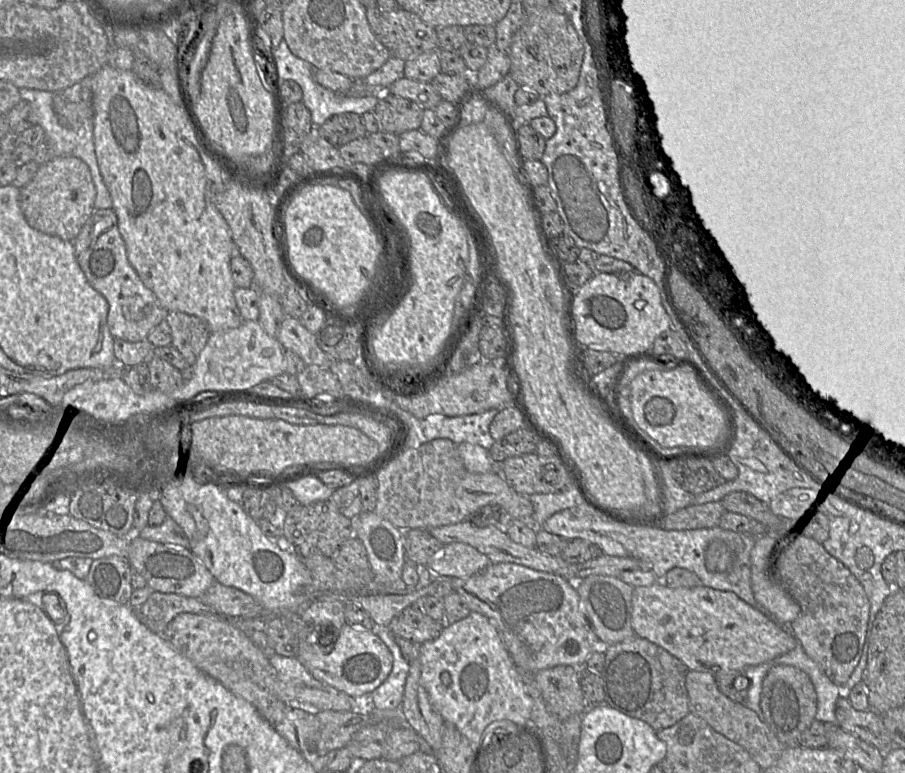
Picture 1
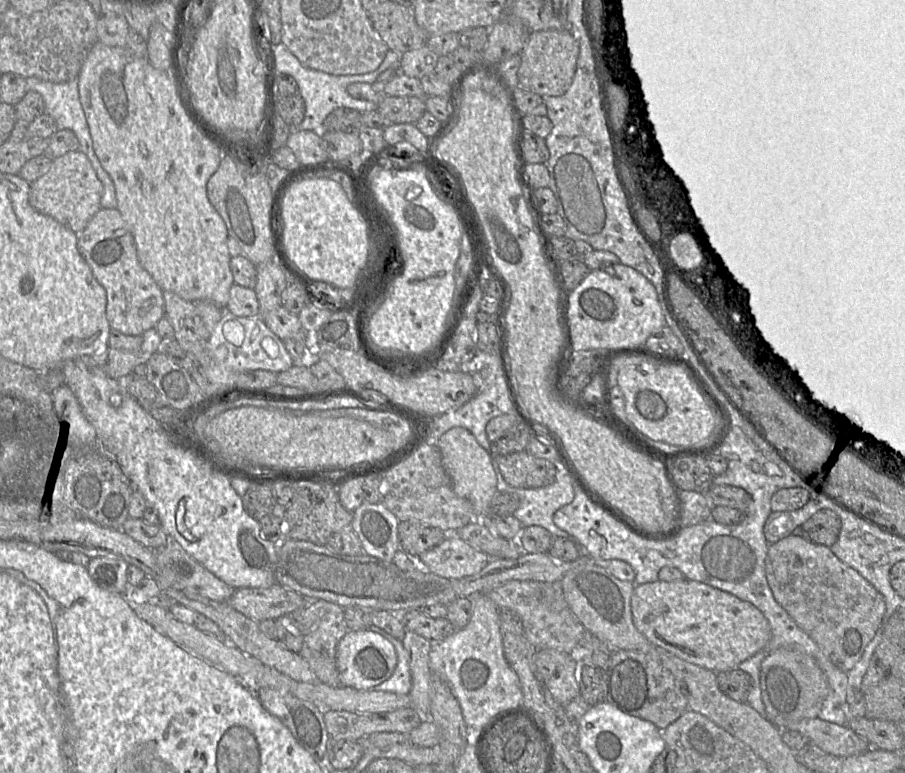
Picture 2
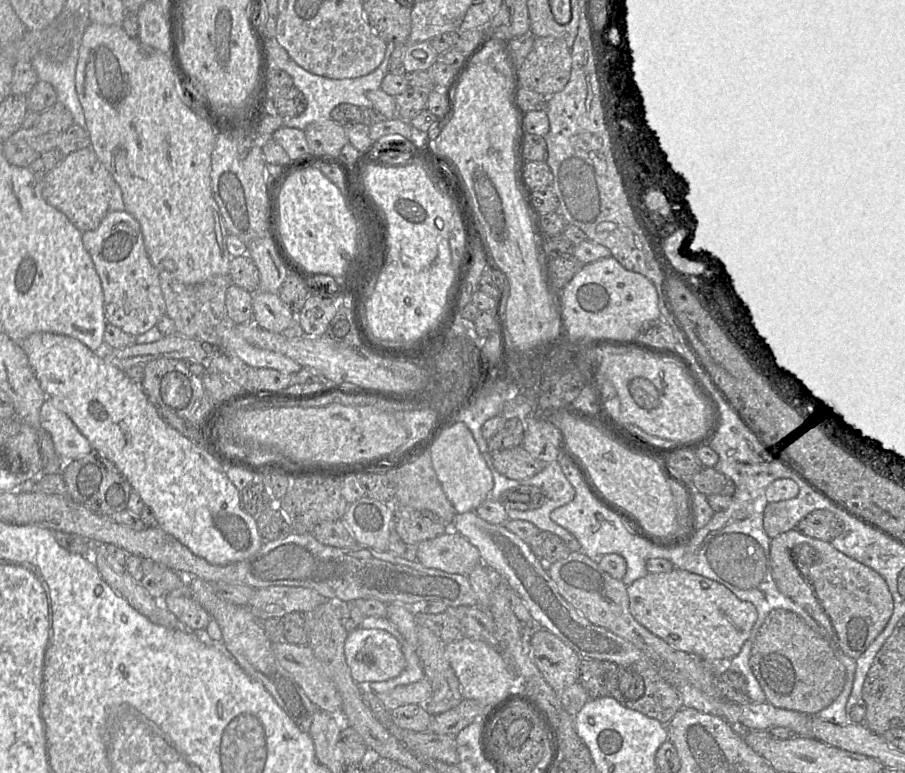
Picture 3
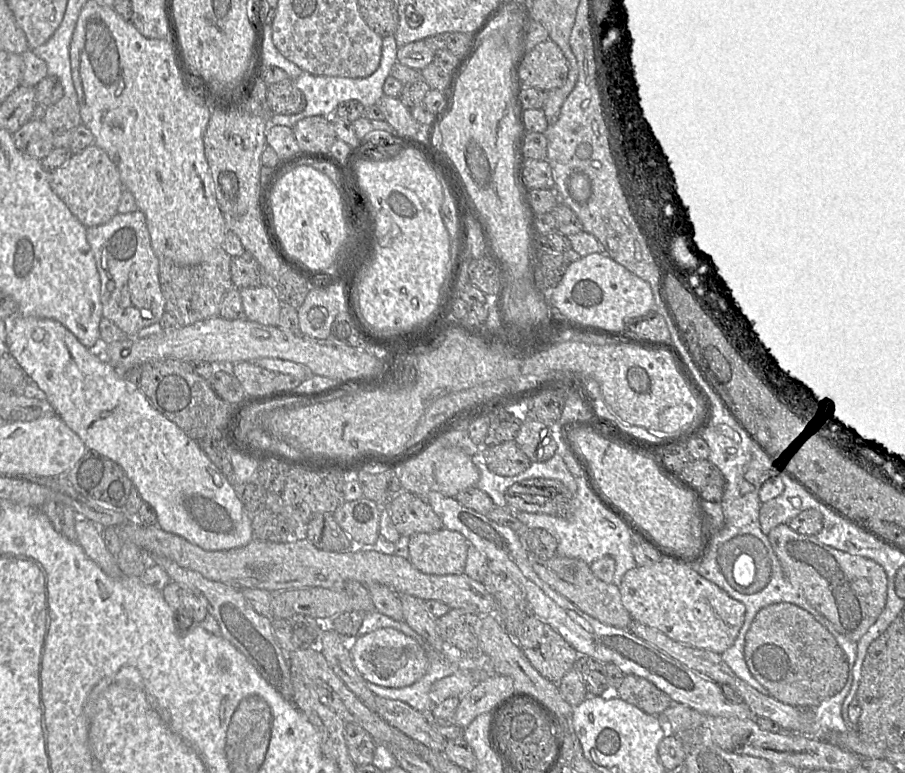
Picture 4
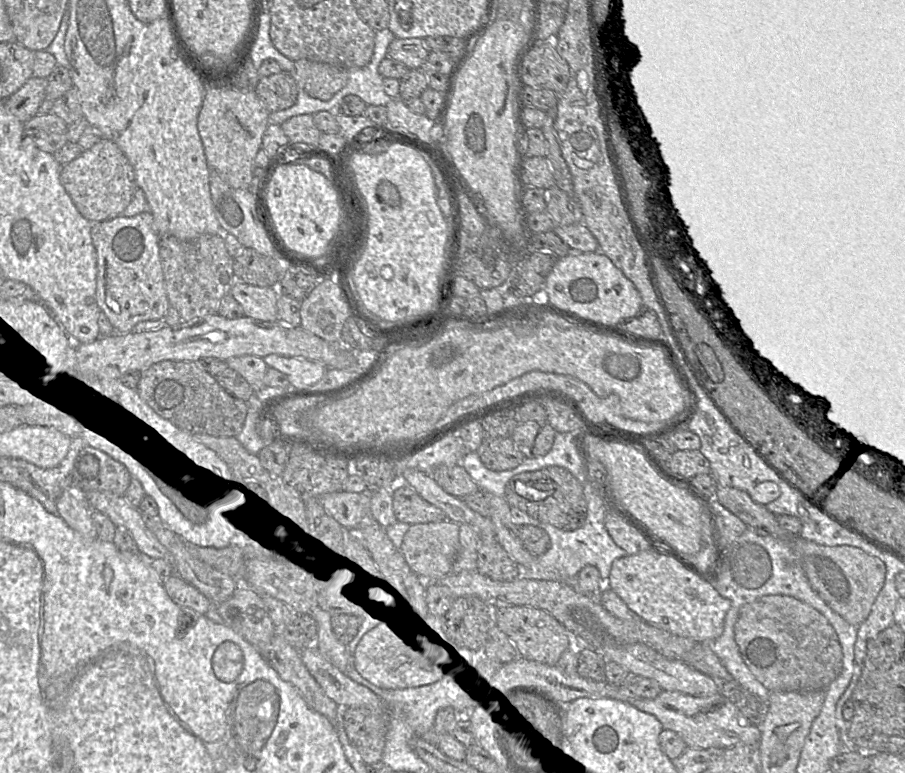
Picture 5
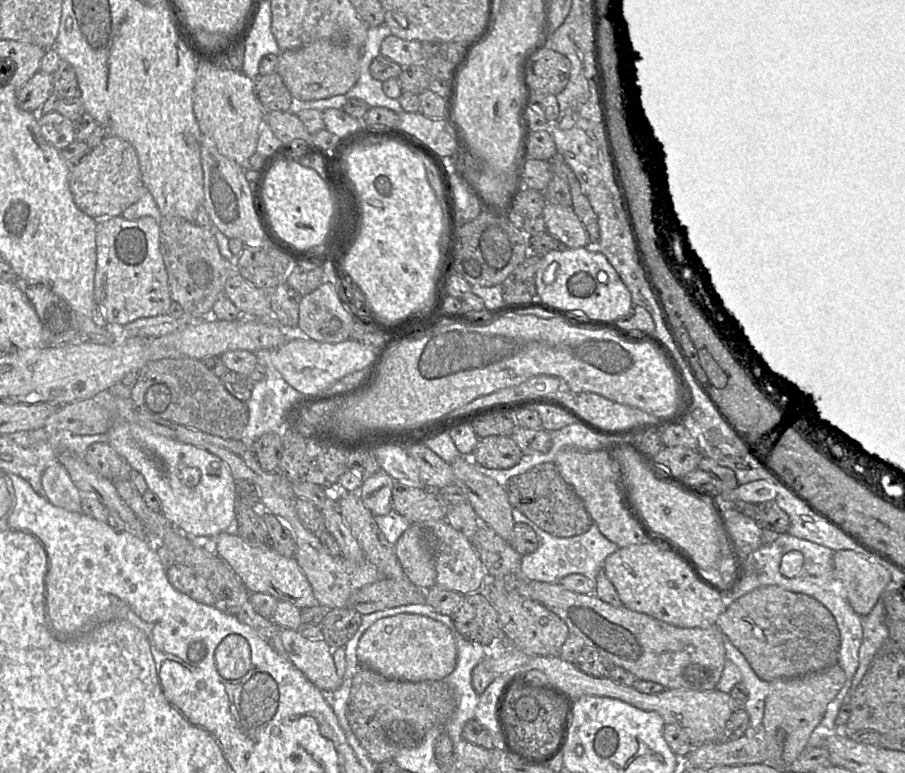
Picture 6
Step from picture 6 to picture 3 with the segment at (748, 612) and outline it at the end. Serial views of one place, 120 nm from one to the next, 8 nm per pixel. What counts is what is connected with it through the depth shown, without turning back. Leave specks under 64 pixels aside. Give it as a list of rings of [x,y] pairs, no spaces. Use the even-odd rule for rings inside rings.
[[[778,608],[765,618],[753,643],[749,665],[771,705],[811,716],[842,692],[847,671],[829,643],[796,613]]]

